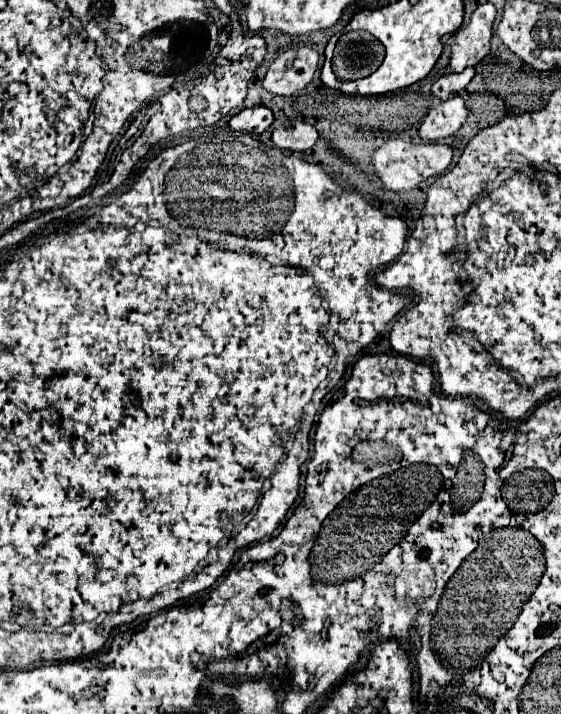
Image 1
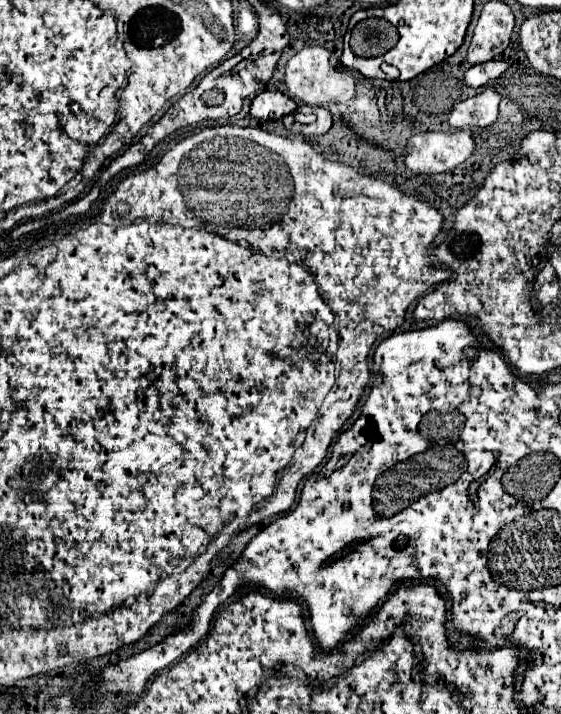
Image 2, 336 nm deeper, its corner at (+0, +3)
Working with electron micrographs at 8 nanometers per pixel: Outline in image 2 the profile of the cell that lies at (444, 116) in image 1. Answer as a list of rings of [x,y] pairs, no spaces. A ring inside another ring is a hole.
[[[487,88],[481,94],[469,96],[463,102],[457,102],[449,112],[449,126],[455,130],[469,128],[487,128],[497,120],[501,96]]]

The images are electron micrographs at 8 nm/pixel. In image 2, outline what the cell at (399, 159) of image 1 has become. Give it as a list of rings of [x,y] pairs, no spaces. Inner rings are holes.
[[[469,130],[415,134],[407,142],[405,166],[411,172],[421,174],[447,172],[465,162],[471,156],[473,146]]]

